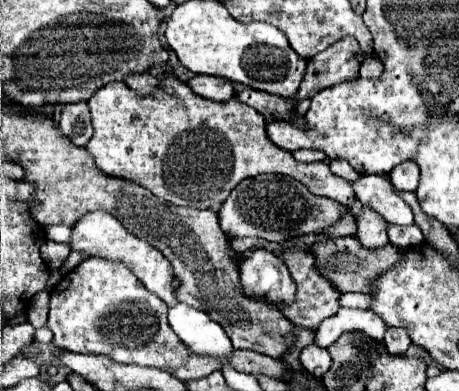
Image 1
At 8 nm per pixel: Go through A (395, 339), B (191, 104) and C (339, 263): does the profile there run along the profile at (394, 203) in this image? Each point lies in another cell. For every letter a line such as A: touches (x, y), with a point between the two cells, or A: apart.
A: apart
B: touches (354, 191)
C: apart

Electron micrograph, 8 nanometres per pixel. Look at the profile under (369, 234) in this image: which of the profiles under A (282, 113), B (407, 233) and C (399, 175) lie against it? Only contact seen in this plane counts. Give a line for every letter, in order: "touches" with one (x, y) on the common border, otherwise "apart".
A: apart
B: touches (387, 233)
C: apart

